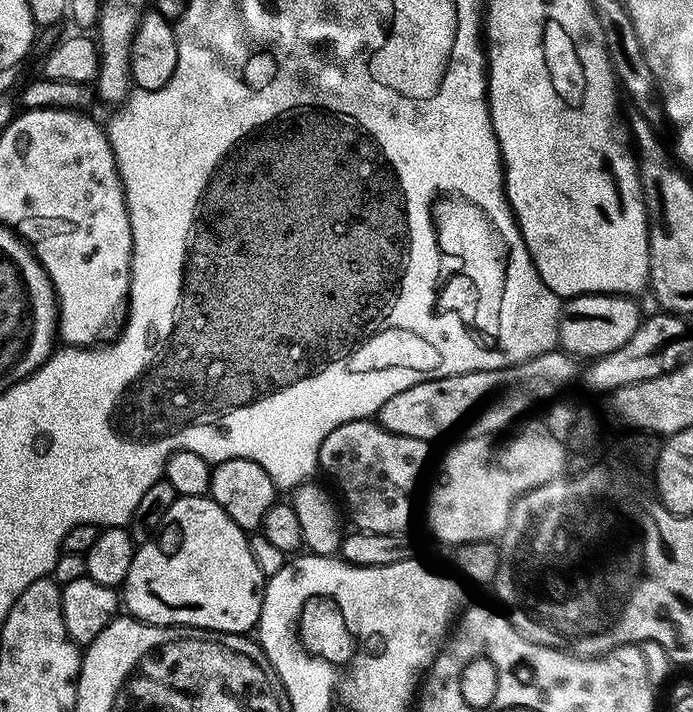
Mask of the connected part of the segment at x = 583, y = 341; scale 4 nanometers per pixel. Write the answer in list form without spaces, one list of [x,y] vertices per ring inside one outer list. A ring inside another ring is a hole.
[[[602,292],[565,299],[558,322],[559,347],[570,356],[595,358],[618,350],[618,346],[626,346],[642,319],[636,302],[631,296],[609,296]]]

